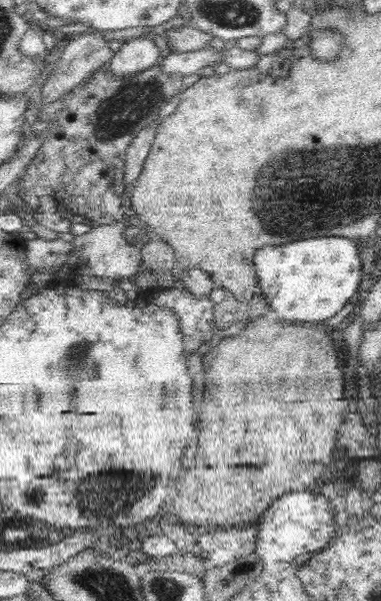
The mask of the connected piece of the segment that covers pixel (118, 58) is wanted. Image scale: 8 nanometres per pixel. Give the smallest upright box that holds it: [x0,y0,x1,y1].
[108,38,161,77]

